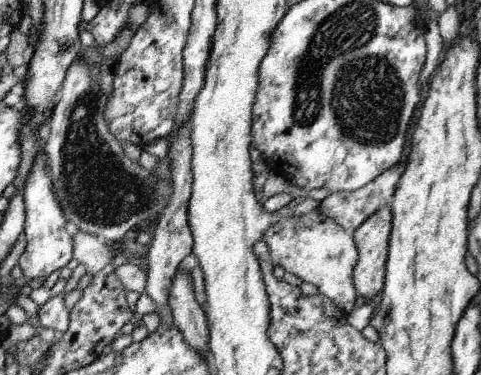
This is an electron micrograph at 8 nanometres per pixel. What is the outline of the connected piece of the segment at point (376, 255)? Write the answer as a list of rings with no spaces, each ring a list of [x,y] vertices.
[[[386,206],[364,221],[352,234],[360,253],[353,270],[357,296],[370,300],[383,289],[392,223],[392,211]]]

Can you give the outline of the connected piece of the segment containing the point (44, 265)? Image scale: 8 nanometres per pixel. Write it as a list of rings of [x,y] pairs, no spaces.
[[[49,122],[43,124],[38,130],[40,135],[41,150],[33,165],[29,178],[24,182],[25,200],[27,206],[25,234],[27,240],[26,250],[19,259],[19,265],[23,275],[29,280],[34,278],[46,278],[54,270],[64,268],[72,260],[72,238],[66,232],[65,211],[53,191],[53,180],[49,177],[49,169],[45,166],[44,145],[50,136]]]

